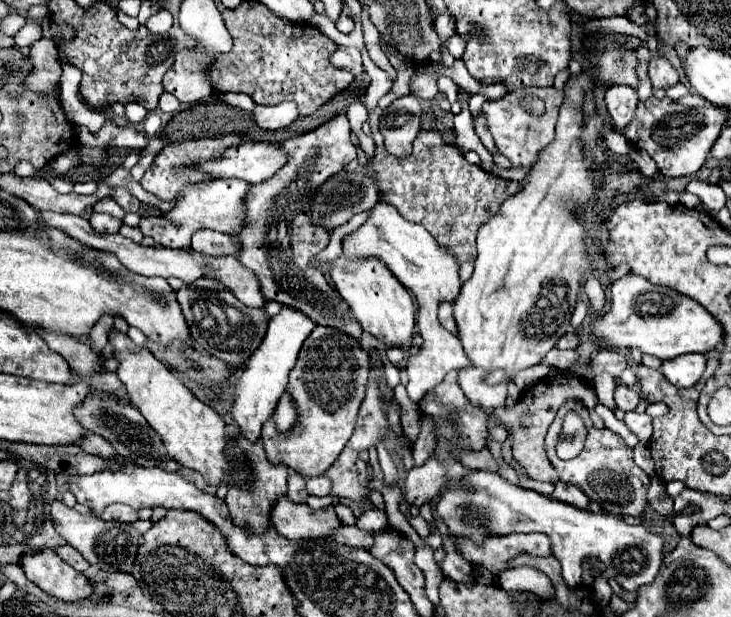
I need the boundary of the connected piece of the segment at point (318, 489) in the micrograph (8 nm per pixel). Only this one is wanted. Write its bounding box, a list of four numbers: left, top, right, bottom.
[307,475,331,497]

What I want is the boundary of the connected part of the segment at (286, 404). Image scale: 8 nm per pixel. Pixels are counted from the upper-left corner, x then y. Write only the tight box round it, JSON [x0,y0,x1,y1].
[273,393,297,431]

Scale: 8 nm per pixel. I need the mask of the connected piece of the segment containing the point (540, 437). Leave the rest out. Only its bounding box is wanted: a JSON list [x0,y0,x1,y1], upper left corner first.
[493,371,605,483]

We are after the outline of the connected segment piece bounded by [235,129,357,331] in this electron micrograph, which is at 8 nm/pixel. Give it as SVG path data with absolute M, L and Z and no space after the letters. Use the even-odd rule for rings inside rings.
M317 129L291 137L281 147L289 153L289 163L275 177L253 185L245 197L249 217L247 227L237 235L241 251L235 257L259 277L267 301L293 307L309 315L315 325L335 327L339 331L351 329L357 319L349 311L349 305L335 295L319 269L309 267L309 261L329 243L329 233L311 223L309 207L313 191L357 157L355 147L349 137L317 137Z

